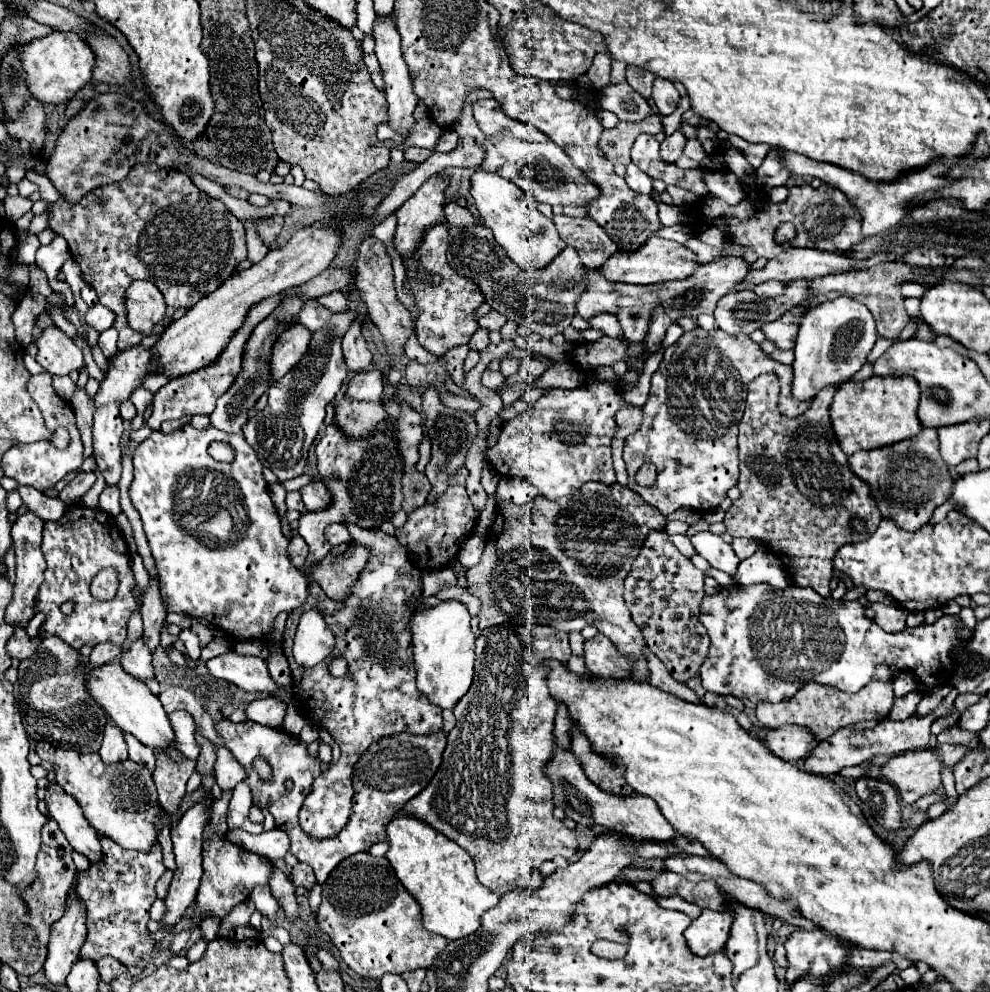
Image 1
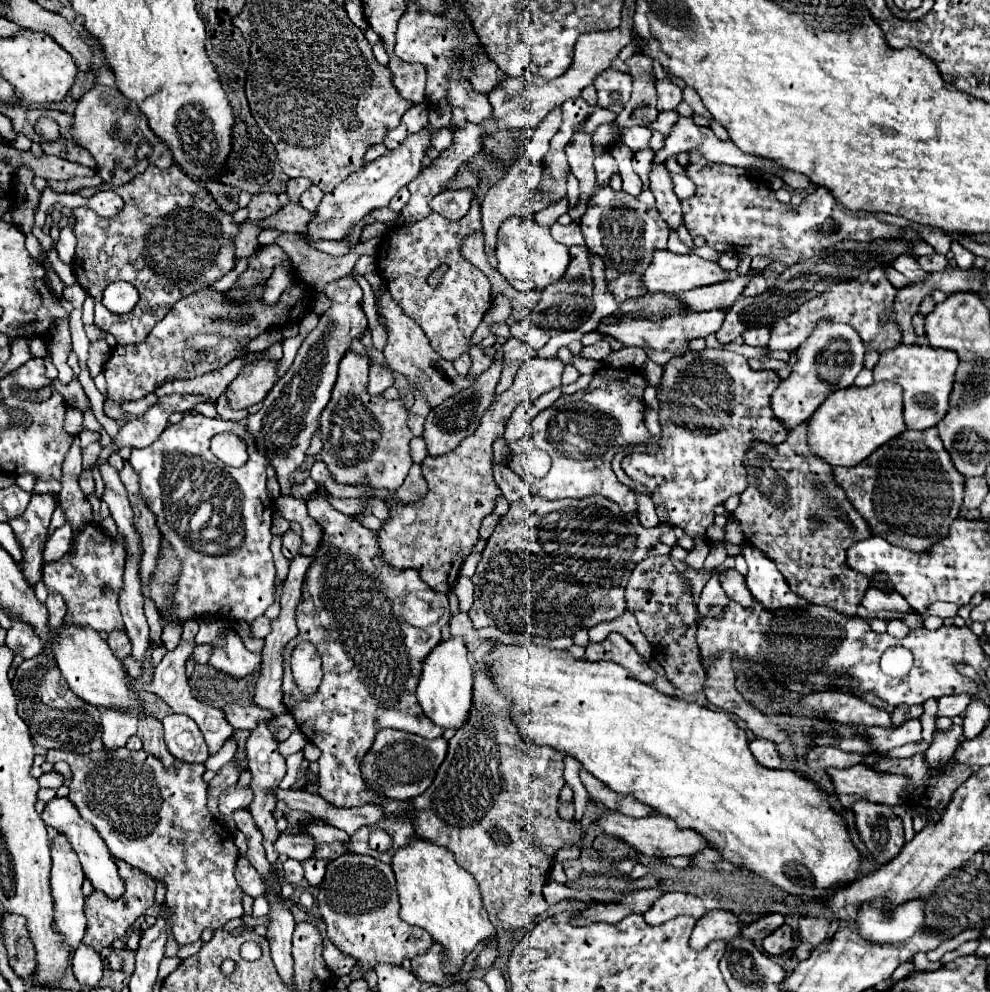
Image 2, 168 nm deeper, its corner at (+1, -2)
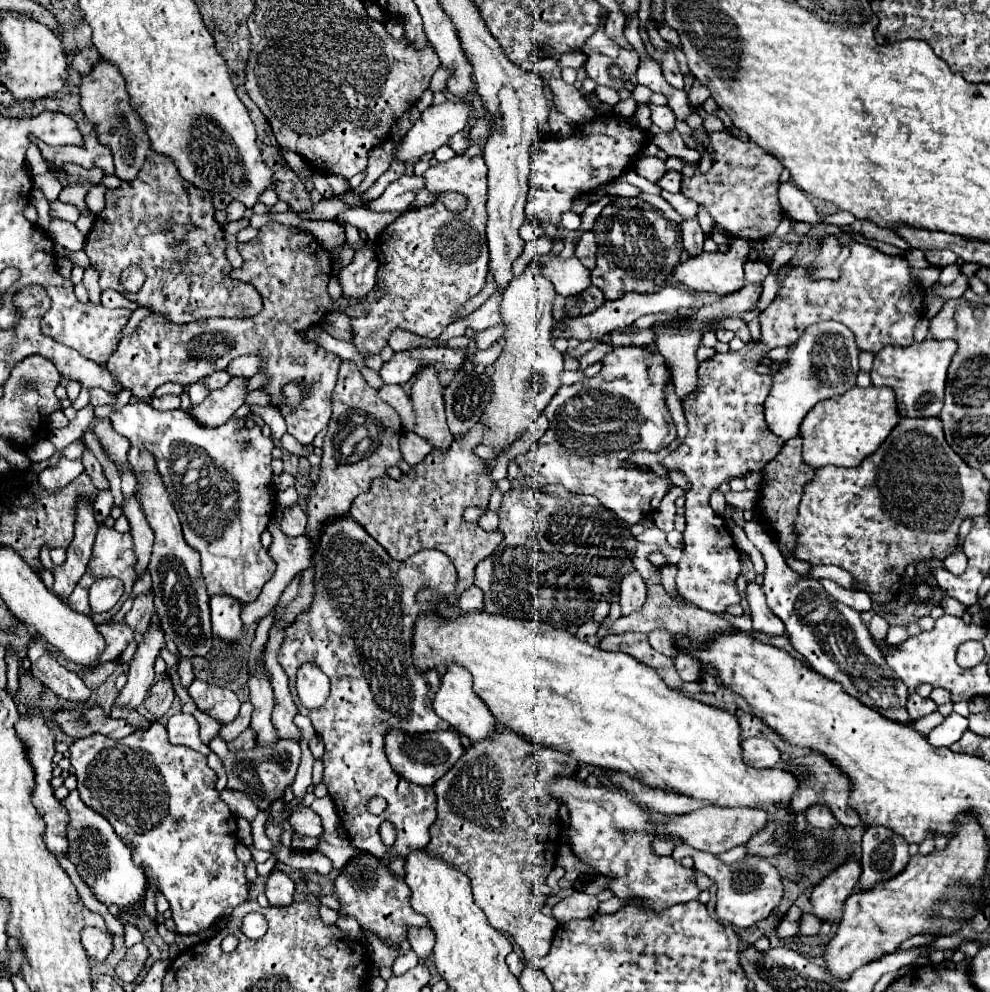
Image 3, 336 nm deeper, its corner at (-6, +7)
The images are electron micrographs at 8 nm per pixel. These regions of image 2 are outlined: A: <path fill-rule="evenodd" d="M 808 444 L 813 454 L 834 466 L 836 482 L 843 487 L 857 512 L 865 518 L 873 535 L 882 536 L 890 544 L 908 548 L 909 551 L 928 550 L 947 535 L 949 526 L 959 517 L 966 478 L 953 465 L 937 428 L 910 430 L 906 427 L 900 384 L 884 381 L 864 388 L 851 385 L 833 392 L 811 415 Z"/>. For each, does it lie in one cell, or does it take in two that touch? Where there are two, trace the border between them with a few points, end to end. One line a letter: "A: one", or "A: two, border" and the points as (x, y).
A: two, border (908, 429), (888, 439), (854, 465), (837, 465), (834, 467)

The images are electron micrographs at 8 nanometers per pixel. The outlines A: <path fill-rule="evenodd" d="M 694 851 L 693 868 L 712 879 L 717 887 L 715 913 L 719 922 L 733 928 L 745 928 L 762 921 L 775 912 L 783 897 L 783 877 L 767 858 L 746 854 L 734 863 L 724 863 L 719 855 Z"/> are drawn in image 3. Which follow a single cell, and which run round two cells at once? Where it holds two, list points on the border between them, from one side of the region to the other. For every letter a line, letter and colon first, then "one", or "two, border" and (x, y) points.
A: one

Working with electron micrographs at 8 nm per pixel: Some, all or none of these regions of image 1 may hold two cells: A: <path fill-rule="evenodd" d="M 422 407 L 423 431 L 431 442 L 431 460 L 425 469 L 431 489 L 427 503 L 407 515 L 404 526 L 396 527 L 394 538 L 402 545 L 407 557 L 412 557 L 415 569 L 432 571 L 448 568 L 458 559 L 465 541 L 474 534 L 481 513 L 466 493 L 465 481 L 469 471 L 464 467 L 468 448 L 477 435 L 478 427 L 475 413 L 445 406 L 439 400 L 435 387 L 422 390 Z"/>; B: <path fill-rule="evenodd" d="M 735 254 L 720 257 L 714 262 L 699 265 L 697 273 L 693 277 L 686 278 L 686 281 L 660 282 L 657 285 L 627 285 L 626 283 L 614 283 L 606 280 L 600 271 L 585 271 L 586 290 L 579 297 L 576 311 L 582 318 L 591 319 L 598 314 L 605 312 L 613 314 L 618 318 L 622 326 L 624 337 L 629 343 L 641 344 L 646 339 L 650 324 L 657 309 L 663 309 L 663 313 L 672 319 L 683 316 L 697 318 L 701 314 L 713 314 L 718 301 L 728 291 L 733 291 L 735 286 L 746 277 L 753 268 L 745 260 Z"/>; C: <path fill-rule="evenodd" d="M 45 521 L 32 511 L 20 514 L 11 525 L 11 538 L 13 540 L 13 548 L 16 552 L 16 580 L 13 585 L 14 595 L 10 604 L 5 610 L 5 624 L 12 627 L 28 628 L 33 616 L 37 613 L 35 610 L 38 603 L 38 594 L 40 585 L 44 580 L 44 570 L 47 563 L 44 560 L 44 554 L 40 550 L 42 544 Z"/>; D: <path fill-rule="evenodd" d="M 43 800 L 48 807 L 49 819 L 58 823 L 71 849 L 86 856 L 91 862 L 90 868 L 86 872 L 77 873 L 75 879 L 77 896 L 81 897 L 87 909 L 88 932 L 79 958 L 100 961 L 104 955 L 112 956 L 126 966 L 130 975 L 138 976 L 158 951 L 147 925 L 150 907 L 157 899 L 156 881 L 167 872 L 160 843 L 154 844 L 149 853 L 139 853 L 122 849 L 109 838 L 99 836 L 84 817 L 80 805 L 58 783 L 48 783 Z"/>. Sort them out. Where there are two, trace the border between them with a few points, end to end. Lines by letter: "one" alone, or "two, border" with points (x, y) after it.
A: two, border (463, 467), (459, 467), (451, 473), (446, 478), (446, 486), (432, 501), (427, 503)
B: one
C: one
D: two, border (99, 836), (98, 839), (102, 852), (101, 862), (91, 864)

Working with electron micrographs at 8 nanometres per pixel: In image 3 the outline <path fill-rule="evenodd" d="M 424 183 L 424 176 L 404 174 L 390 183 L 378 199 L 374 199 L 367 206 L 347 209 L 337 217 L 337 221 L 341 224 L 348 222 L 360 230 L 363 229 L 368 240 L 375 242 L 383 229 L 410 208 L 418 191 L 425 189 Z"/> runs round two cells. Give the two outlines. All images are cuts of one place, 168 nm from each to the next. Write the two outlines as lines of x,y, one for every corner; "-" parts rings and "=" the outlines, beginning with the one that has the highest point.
402,175
386,187
378,199
374,199
367,206
376,212
401,211
406,212
418,191
425,189
424,176
=
355,206
342,212
337,221
341,224
348,222
360,230
363,229
368,235
368,240
375,242
382,230
398,220
402,214
401,211
376,212
368,209
368,206

